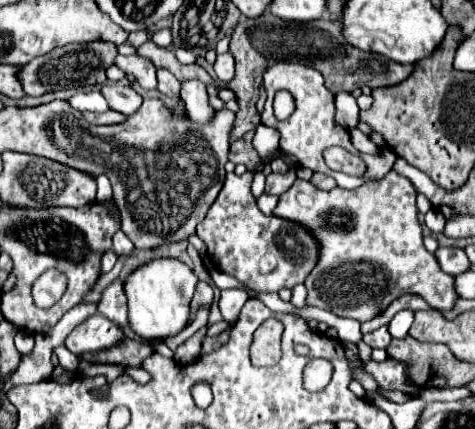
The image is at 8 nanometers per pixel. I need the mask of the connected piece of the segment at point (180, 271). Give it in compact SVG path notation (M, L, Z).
M163 258L153 260L135 270L125 282L125 294L129 300L129 324L131 330L143 338L167 340L177 336L189 326L191 298L197 286L197 276L179 260Z

